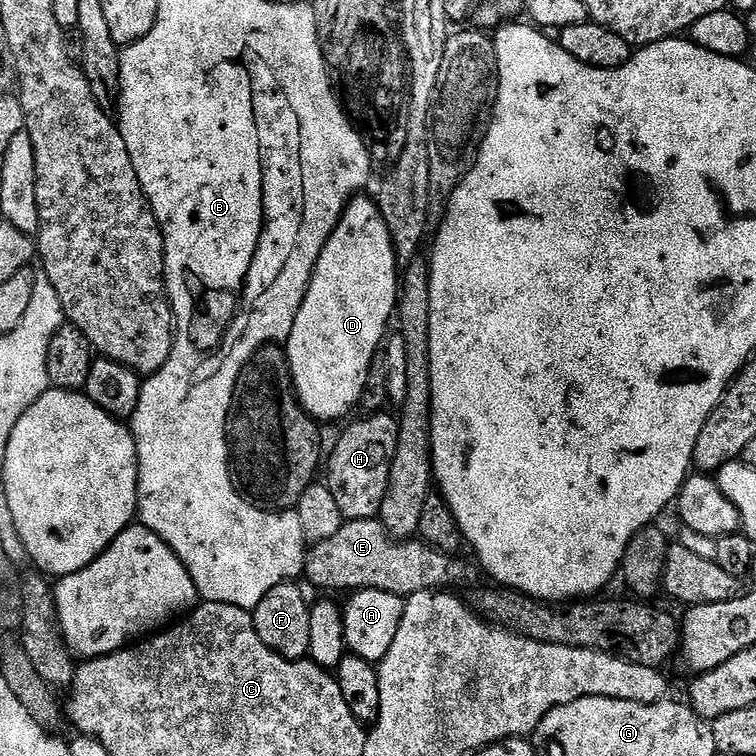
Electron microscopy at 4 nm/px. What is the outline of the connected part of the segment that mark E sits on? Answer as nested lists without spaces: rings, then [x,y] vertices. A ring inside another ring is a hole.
[[[379,519],[349,520],[338,530],[338,534],[334,534],[334,538],[326,538],[326,542],[318,542],[308,548],[308,559],[304,562],[303,575],[308,576],[309,582],[314,587],[329,588],[332,592],[351,594],[369,588],[407,598],[419,592],[448,590],[453,587],[451,584],[462,583],[468,576],[468,568],[459,560],[460,558],[451,552],[440,552],[419,538],[403,542],[395,540],[384,529]]]

